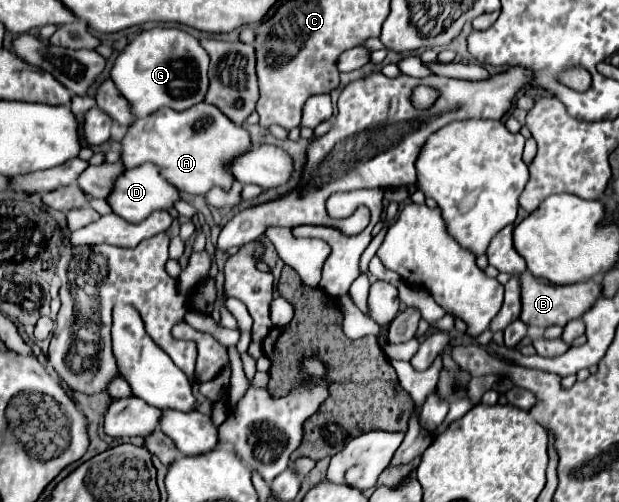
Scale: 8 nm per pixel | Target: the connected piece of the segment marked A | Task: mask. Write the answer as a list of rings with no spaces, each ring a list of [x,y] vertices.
[[[202,101],[186,111],[162,107],[144,119],[136,119],[122,139],[122,161],[128,169],[154,163],[182,193],[206,195],[212,187],[230,191],[236,181],[230,163],[244,155],[246,149],[250,151],[250,147],[254,147],[254,143],[244,125],[234,125],[218,107]]]

